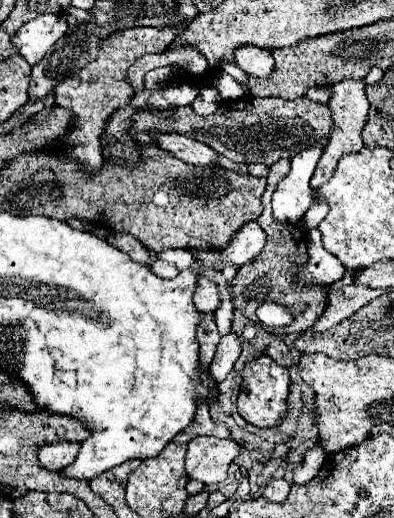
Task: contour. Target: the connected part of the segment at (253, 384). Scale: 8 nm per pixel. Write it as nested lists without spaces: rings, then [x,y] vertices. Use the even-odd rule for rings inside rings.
[[[259,355],[257,359],[249,361],[243,369],[243,383],[241,393],[237,397],[237,411],[243,419],[257,429],[273,429],[277,427],[283,417],[287,415],[287,397],[289,397],[289,371],[277,365],[269,355]]]

